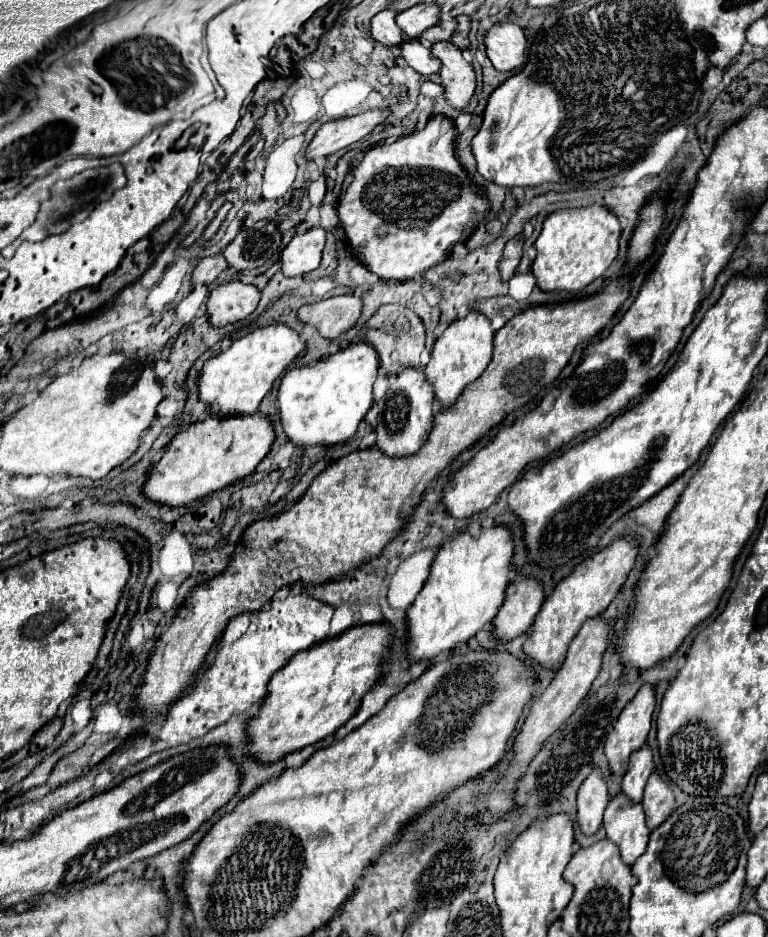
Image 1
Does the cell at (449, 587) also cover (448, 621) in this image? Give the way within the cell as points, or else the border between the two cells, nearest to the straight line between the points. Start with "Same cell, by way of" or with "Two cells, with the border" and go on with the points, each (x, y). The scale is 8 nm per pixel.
Same cell, by way of (451, 604)

